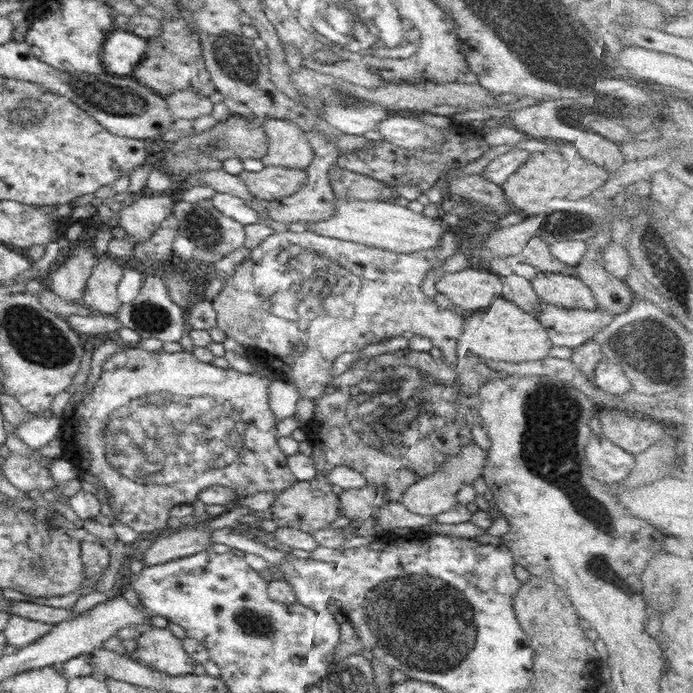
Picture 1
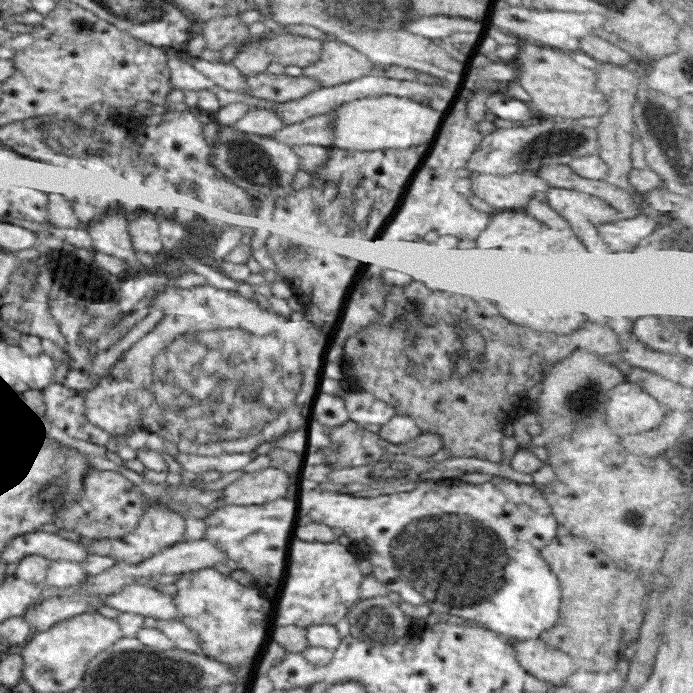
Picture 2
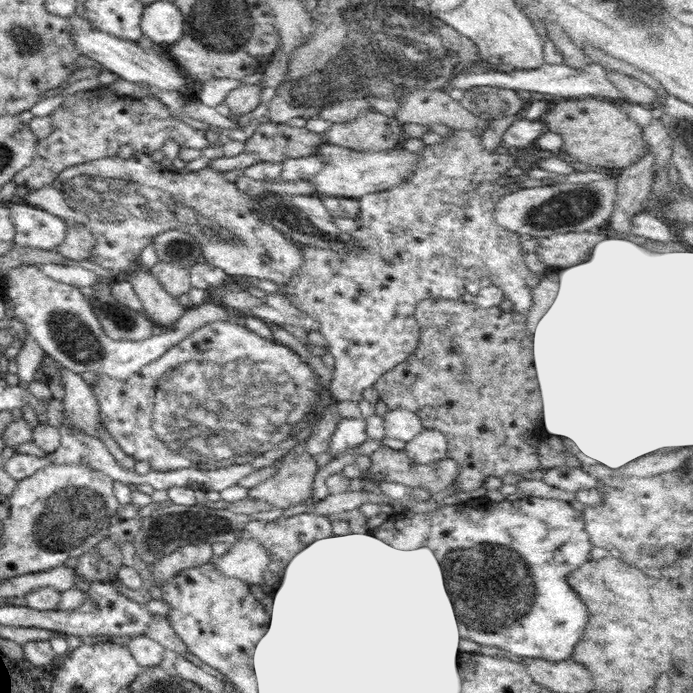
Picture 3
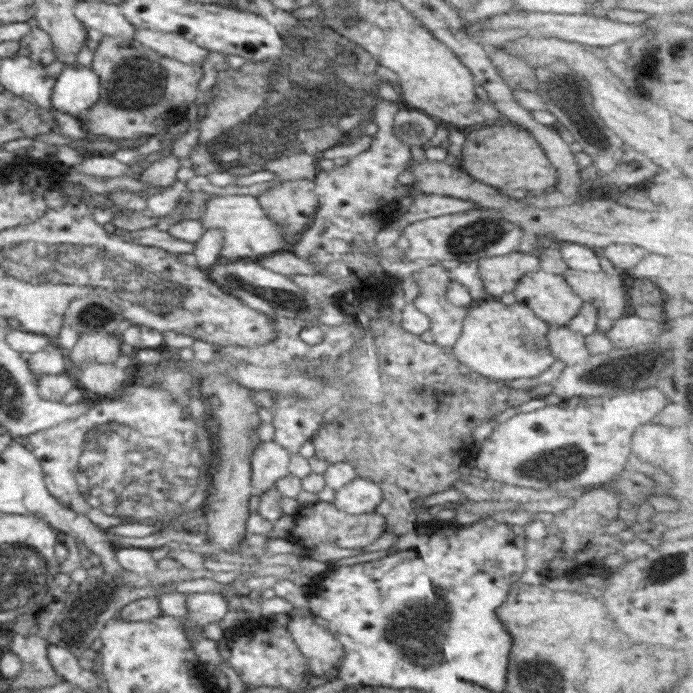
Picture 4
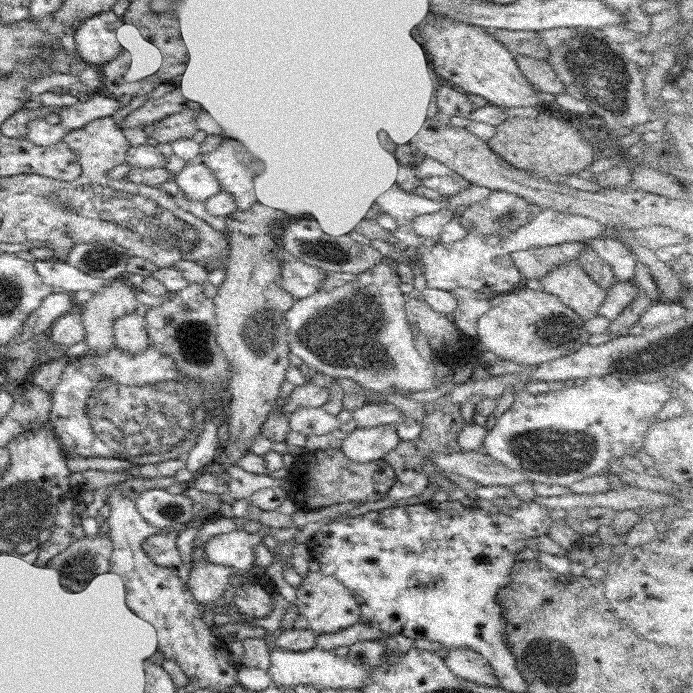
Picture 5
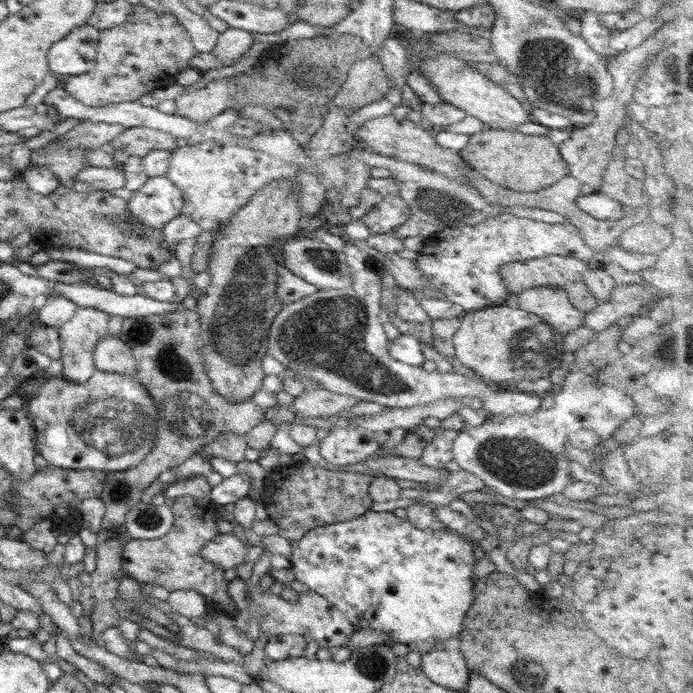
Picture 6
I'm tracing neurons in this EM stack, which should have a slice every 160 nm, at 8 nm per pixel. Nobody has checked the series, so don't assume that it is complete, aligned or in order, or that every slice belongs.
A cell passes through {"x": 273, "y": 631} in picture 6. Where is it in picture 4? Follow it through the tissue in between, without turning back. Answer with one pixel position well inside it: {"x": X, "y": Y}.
{"x": 323, "y": 654}

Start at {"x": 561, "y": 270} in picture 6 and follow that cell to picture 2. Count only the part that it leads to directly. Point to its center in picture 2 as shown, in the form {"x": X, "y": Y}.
{"x": 502, "y": 191}

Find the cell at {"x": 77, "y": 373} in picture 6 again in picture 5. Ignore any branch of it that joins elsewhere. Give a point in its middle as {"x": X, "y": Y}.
{"x": 118, "y": 298}

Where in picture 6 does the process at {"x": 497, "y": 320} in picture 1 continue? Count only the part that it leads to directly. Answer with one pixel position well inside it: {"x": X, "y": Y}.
{"x": 503, "y": 345}

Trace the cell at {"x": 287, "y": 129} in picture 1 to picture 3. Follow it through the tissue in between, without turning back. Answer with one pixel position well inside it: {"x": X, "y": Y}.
{"x": 374, "y": 133}

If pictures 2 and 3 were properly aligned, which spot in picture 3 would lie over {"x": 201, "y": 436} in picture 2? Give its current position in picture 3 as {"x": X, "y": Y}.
{"x": 214, "y": 453}

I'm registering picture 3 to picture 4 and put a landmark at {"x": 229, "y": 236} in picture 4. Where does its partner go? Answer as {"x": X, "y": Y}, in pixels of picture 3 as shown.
{"x": 302, "y": 181}

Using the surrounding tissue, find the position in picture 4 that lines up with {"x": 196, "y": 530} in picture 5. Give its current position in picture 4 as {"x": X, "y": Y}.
{"x": 188, "y": 588}

